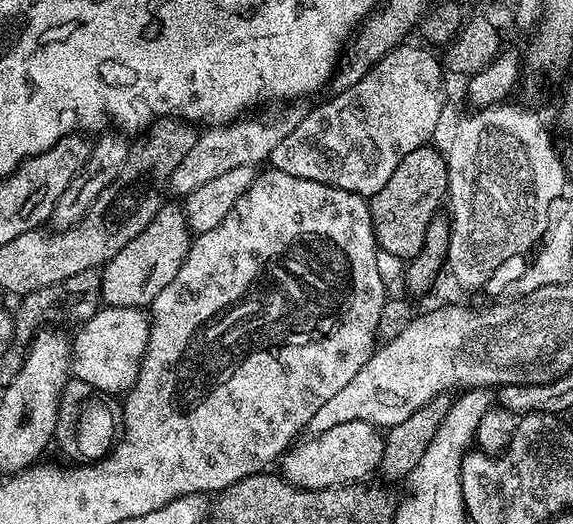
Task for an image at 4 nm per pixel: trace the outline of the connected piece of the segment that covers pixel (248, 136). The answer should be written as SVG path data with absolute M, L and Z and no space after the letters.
M296 102L291 106L280 106L277 112L268 112L261 120L240 118L231 124L212 126L201 131L190 154L178 162L178 170L174 170L170 178L168 188L171 195L173 192L176 198L188 196L198 190L198 186L226 174L226 170L234 170L234 166L259 166L263 160L265 163L271 157L274 146L278 146L278 142L282 142L282 138L286 138L286 134L290 134L298 122L302 122L306 111L305 105L302 105Z

